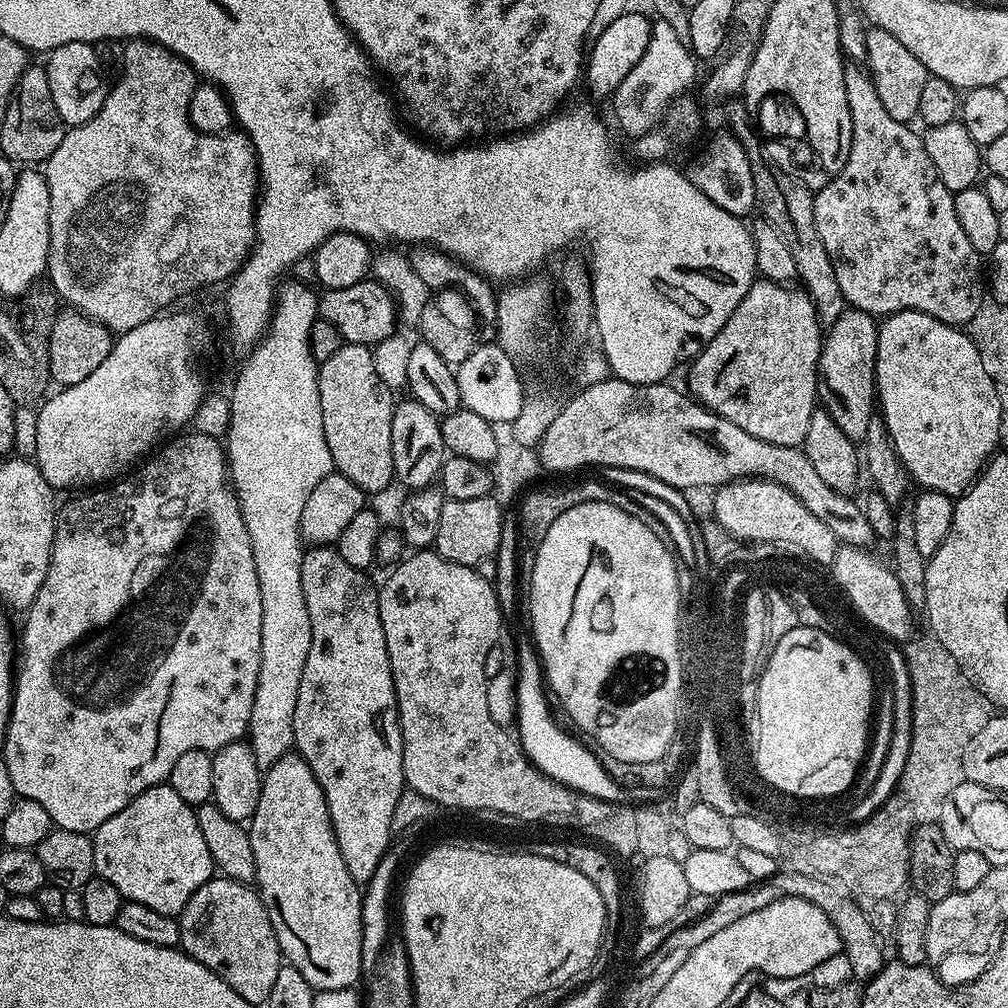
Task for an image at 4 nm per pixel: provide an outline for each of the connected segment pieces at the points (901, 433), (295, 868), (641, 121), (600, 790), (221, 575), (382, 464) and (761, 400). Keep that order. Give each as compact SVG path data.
M893 312L876 334L876 395L903 471L916 479L921 489L959 498L997 451L1002 418L998 390L982 366L975 339L959 327L943 324L925 312Z
M289 754L278 758L274 766L270 766L263 773L260 781L260 797L258 806L254 810L250 827L248 828L250 846L254 846L254 866L256 867L255 887L258 889L260 898L263 900L270 922L274 926L274 934L280 943L280 951L283 959L310 982L313 989L325 992L326 990L342 990L343 988L353 987L361 979L362 965L362 910L360 901L362 899L362 888L350 878L350 870L346 870L346 862L342 862L342 850L338 850L338 842L334 838L334 830L330 822L330 810L326 806L326 798L322 794L322 786L318 786L318 778L314 778L314 770L305 762L299 754Z
M657 19L652 26L652 41L648 43L648 49L644 56L622 78L622 82L611 93L612 108L616 111L616 120L620 128L629 138L637 138L653 131L656 124L661 123L662 117L667 113L673 100L682 96L692 84L696 76L697 57L693 56L691 47L682 38L670 30L665 20Z
M521 642L515 647L515 659L520 662L516 677L515 713L518 717L518 725L520 724L518 740L524 751L528 753L529 760L552 780L576 792L600 799L602 802L619 803L622 789L606 774L599 757L566 734L552 720L552 712L548 706L549 697L546 693L546 680L542 675L542 665L535 647L531 643L521 644Z
M193 431L191 433L192 436L184 435L177 435L175 439L168 442L173 442L173 444L165 443L163 445L165 448L153 460L145 459L143 461L145 464L142 465L143 463L141 463L135 469L137 472L133 476L128 474L123 478L117 479L115 482L109 483L107 486L96 486L91 490L84 490L79 494L69 495L72 497L65 504L63 501L59 505L56 513L56 529L54 530L54 542L52 543L50 567L48 567L48 573L46 574L46 582L42 582L34 602L26 610L25 616L28 617L24 620L24 633L21 636L19 633L18 636L18 671L14 676L12 713L8 719L6 738L2 741L2 748L4 748L2 762L6 766L6 770L10 770L10 782L14 782L14 790L17 797L29 800L30 802L39 802L46 809L46 814L50 814L53 825L62 830L86 832L89 834L95 833L96 828L102 826L102 822L106 822L106 818L114 818L114 814L118 814L118 810L122 810L126 806L130 806L130 802L134 802L134 798L138 798L138 794L142 794L145 790L152 788L156 784L165 783L170 770L174 770L174 762L178 762L179 756L186 754L186 750L206 750L207 752L215 753L217 748L224 748L227 744L243 741L248 730L250 714L254 706L254 694L258 686L260 651L262 650L262 594L260 583L258 582L258 570L254 570L254 550L250 550L250 534L246 530L246 522L240 513L240 503L236 501L236 494L230 483L225 445L217 437L207 436L197 431Z
M341 343L338 354L326 358L318 368L318 398L322 402L322 430L332 455L332 467L341 476L361 488L365 494L384 492L394 484L394 454L391 453L391 418L394 407L392 392L384 385L376 369L373 349L367 344Z
M763 278L753 282L750 290L746 290L746 298L742 298L742 302L738 302L738 310L734 310L734 314L730 314L726 326L722 326L722 330L718 330L718 334L714 334L712 341L691 361L690 367L692 369L688 372L689 389L687 388L696 403L703 404L709 412L717 412L722 418L734 422L734 426L742 426L742 430L746 430L746 434L754 434L754 438L758 438L762 442L786 446L787 448L803 445L806 426L810 426L812 413L817 409L818 365L820 363L820 346L822 343L822 325L820 319L816 317L814 302L809 298L807 292L799 287L796 287L797 289L792 287L796 286L776 284L772 280Z

